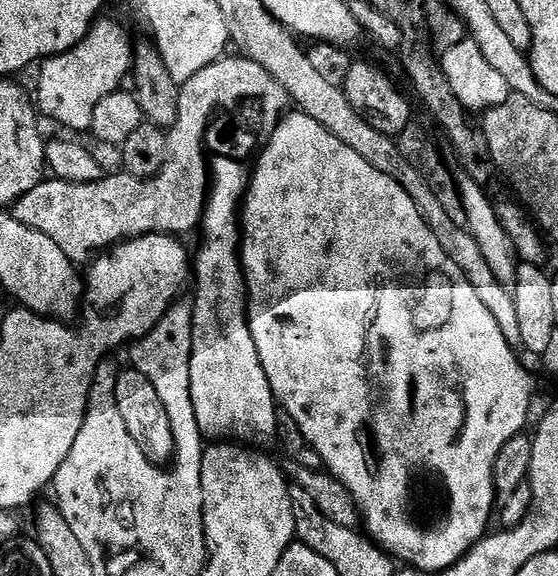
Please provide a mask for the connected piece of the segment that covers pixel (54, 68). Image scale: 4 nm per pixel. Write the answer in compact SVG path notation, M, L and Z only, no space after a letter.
M106 19L97 20L90 28L84 38L82 38L71 50L60 55L51 56L42 64L42 75L38 81L38 99L36 95L36 105L39 112L45 117L64 125L74 131L87 132L91 125L91 117L94 115L95 106L121 88L121 83L126 76L129 76L134 60L134 44L124 26L116 21Z

